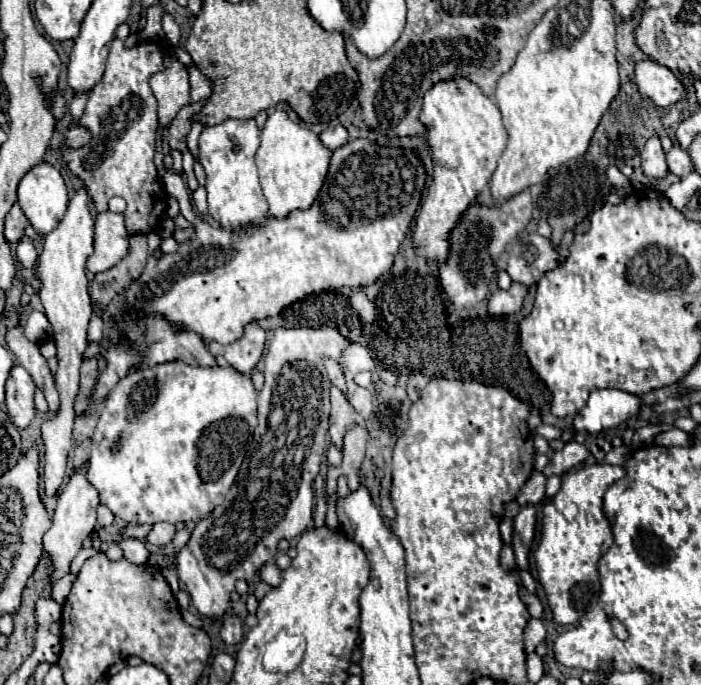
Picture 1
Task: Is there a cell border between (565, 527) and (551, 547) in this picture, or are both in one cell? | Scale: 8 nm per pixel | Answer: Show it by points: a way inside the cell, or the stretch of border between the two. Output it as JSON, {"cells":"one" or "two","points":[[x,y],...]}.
{"cells":"one","points":[[557,542]]}

